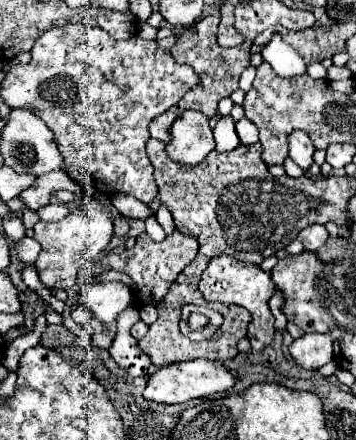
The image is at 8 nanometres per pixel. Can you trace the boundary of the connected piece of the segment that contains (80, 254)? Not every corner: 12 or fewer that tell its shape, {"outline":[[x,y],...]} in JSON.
{"outline":[[77,208],[39,220],[41,284],[69,290],[111,242],[111,216]]}

